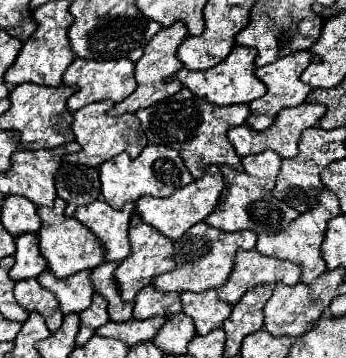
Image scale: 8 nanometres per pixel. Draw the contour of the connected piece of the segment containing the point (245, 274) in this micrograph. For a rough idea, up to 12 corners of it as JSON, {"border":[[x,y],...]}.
{"border":[[239,249],[219,299],[235,305],[259,283],[295,285],[301,267]]}

